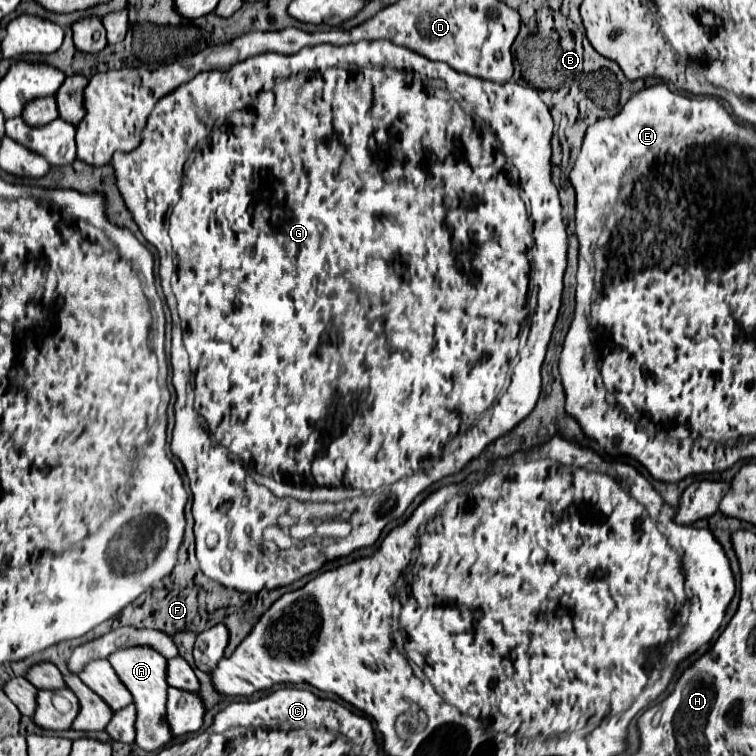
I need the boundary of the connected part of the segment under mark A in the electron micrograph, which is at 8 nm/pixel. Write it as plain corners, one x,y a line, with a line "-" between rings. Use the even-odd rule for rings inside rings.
149,647
119,649
117,653
111,653
107,661
133,697
131,703
135,705
135,745
145,751
157,751
165,747
171,741
169,727
165,725
165,697
169,689
169,685
165,685
167,661

